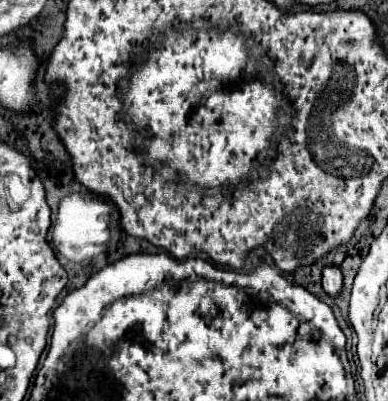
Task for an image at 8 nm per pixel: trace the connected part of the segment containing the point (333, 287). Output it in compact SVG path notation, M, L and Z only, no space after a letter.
M328 266L322 270L322 288L328 296L338 298L338 294L342 292L342 274L338 268Z

